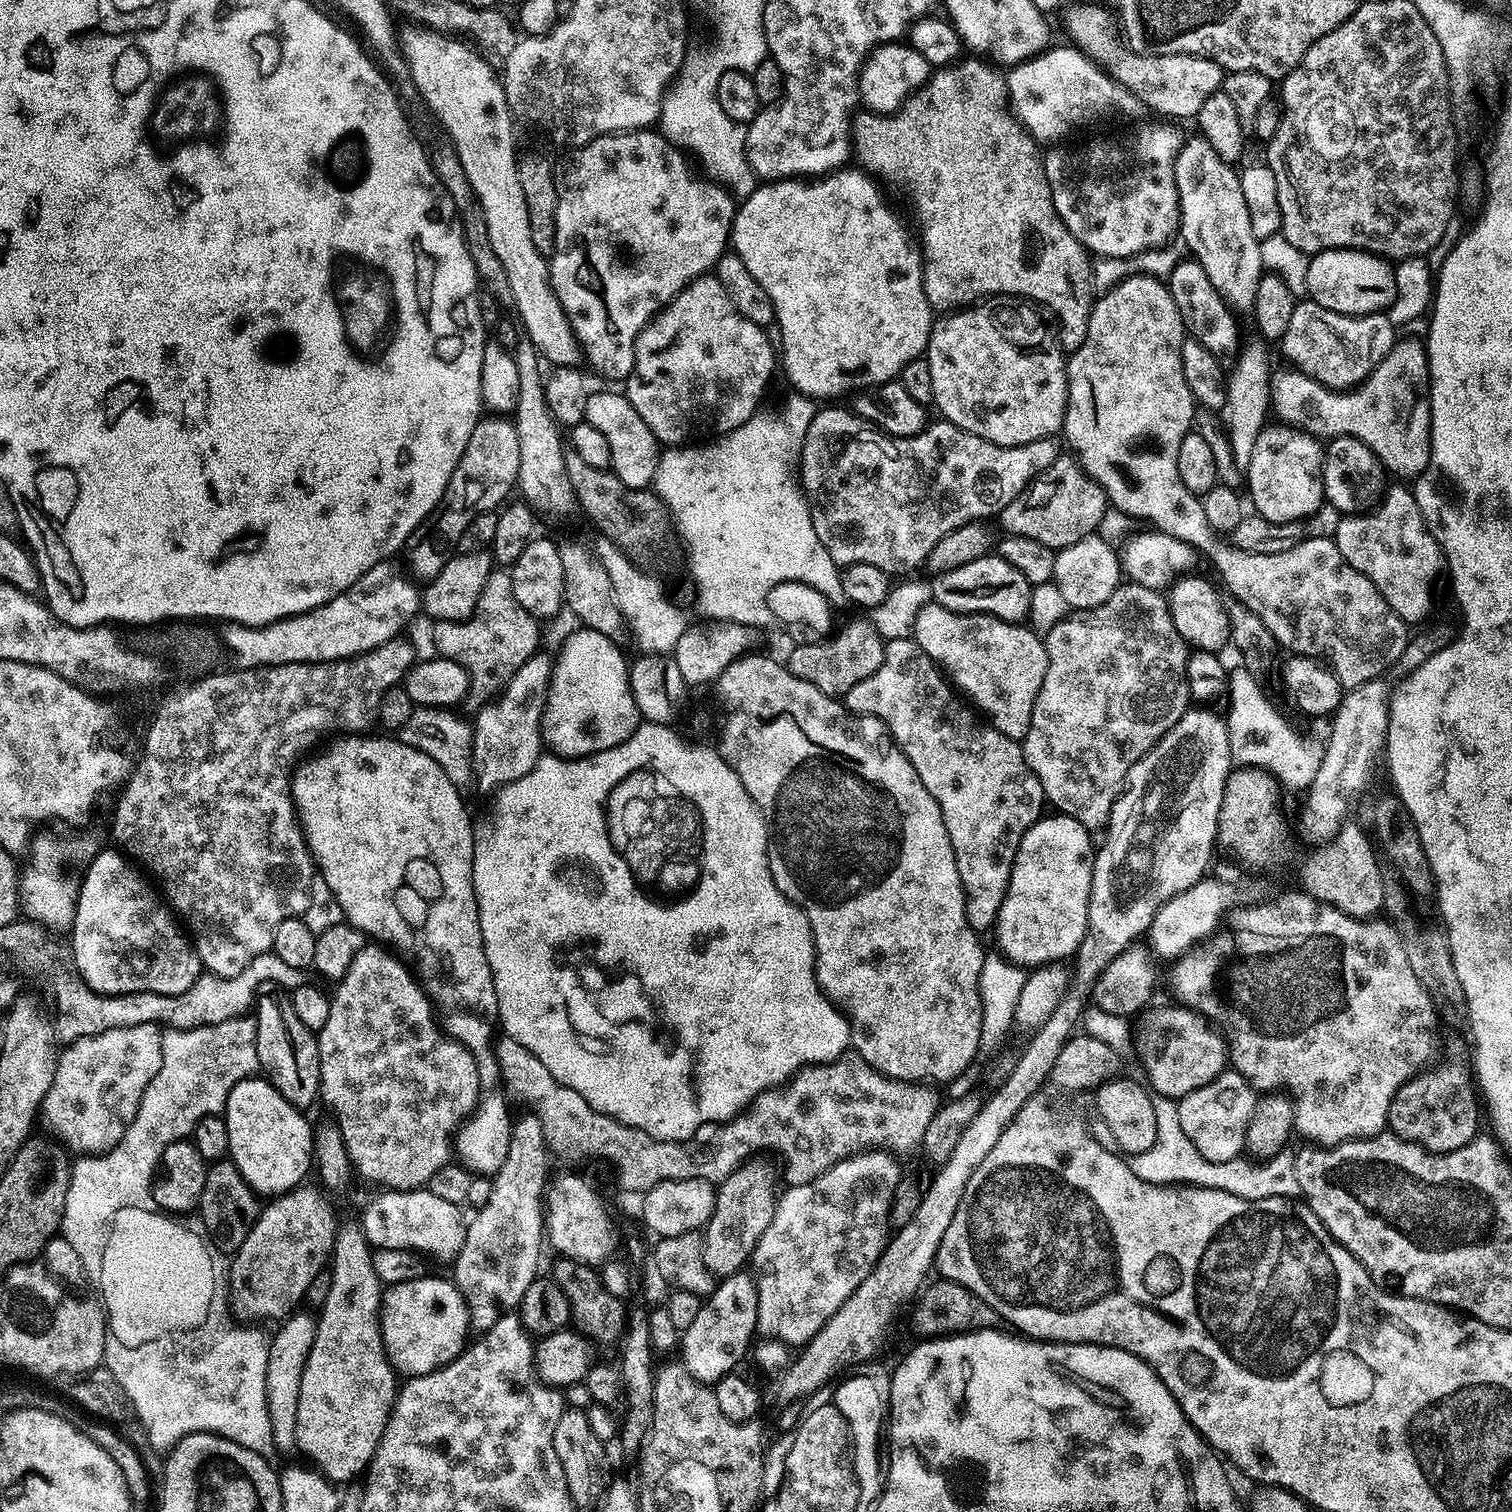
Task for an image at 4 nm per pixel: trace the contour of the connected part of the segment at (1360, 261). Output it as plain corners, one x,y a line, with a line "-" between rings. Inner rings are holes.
1331,248
1311,257
1306,275
1306,286
1308,287
1307,299
1313,300
1315,304
1326,310
1334,310
1343,316
1384,314
1389,311
1387,308
1391,304
1397,303
1393,265
1382,256
1376,256
1373,252
1362,252
1358,248

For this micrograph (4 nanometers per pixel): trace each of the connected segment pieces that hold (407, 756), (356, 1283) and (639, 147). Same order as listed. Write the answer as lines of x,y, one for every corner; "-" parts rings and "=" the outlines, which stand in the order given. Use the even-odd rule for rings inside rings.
348,734
333,746
329,752
321,754
317,760
308,764
305,772
295,773
292,780
292,790
298,807
298,818
308,838
308,846
312,849
312,859
316,861
317,869
322,873
323,883
334,893
336,900
344,907
344,918
363,932
365,937
379,942
384,946
391,946
401,957
409,958
415,952
424,952
429,948
436,959
436,972
440,977
436,980
436,996
434,992
434,1004
442,1017
442,1027
449,1036
454,1037
460,1044
464,1044
472,1052
474,1062
478,1066
478,1078
485,1089
492,1090
497,1087
502,1073
502,1061
497,1049
491,1048
492,1035
498,1032
498,998
494,990
494,978
490,970
490,962
486,958
486,950
482,942
482,930
478,918
478,902
472,885
472,863
476,857
477,841
472,841
472,820
468,817
468,808
464,805
461,789
455,788
448,775
422,750
414,750
412,744
403,744
398,738
384,736
372,736
373,734
360,735
=
341,1223
337,1227
330,1257
330,1294
326,1294
326,1302
319,1305
314,1346
300,1383
295,1447
301,1448
313,1460
311,1463
332,1482
355,1481
355,1476
368,1468
388,1426
398,1391
398,1373
388,1359
384,1336
380,1333
382,1283
372,1265
373,1255
374,1249
359,1223
=
637,130
627,134
609,134
591,140
583,148
575,149
571,153
572,161
556,182
558,194
558,210
556,211
556,252
550,258
550,271
552,273
552,288
556,291
558,302
562,302
564,313
568,315
570,326
574,330
576,339
586,360
589,360
608,380
627,381
632,375
634,354
636,353
636,340
640,333
648,327
650,321
663,309
665,304
671,303
680,291
692,283
698,276
711,273
720,257
724,255
730,244
732,231
732,218
736,215
737,201
723,184
704,178
700,181
692,173
688,165
689,157
676,145
671,144
667,138
656,130

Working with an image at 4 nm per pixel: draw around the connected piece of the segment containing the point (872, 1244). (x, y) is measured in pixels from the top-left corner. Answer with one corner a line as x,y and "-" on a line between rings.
887,1150
859,1152
810,1182
785,1187
779,1193
774,1218
750,1261
758,1286
756,1330
761,1337
780,1340
787,1346
806,1345
874,1270
890,1239
892,1195
902,1178
899,1163

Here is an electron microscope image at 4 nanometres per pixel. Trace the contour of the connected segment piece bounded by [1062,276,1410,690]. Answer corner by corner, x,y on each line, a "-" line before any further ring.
1134,276
1123,281
1119,286
1111,288
1109,292
1103,293
1092,305
1086,338
1082,342
1082,346
1076,352
1071,353
1066,360
1068,366
1068,409
1064,411
1062,436
1068,439
1069,446
1073,448
1069,449
1080,461
1080,465
1088,471
1088,475
1096,479
1102,486
1102,490
1108,496
1108,503
1113,509
1117,508
1118,511
1125,512
1128,516
1137,516
1140,520
1149,520
1147,523
1153,529
1165,532
1184,543
1192,545
1201,557
1209,556
1216,563
1216,570
1224,579
1225,586
1228,587
1229,593
1227,595
1231,599
1237,600
1242,606
1246,606
1246,610
1253,612
1262,622
1262,626
1266,626
1266,630
1270,630
1270,634
1276,639
1277,645
1281,649
1289,648
1289,653
1323,662
1332,669
1332,672
1346,690
1360,687
1370,680
1377,679
1379,675
1389,671
1392,663
1400,658
1410,641
1410,635
1408,635
1410,630
1405,621
1396,615
1394,610
1390,609
1389,604
1382,598
1382,594
1378,592
1377,587
1364,574
1354,570
1342,558
1341,551
1338,550
1333,537
1312,538
1312,536
1308,536
1298,546
1291,547
1290,550
1282,550
1282,554
1250,554
1238,547
1237,544
1221,538
1212,529
1206,518
1203,499
1197,493
1186,490
1186,486
1182,486
1182,478
1178,474
1178,446
1182,446
1182,438
1186,438
1188,433
1193,431
1192,419
1195,418
1196,412
1198,413
1196,399
1190,394
1190,386
1186,386
1186,378
1182,374
1180,347
1184,339
1186,339
1184,323
1178,314
1178,306
1174,306
1174,298
1163,279
1154,276

